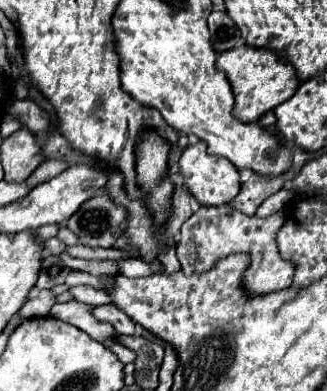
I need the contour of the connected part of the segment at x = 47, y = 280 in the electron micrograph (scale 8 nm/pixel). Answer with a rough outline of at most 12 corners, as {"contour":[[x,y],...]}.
{"contour":[[46,256],[36,288],[64,284],[72,270],[58,256]]}

